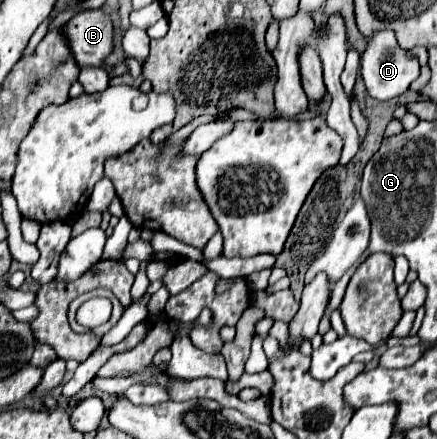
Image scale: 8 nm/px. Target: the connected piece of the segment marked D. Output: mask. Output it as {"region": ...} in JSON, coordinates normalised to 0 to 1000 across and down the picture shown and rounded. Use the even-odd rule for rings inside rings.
{"region":[[[870,71],[842,93],[842,112],[833,116],[824,139],[824,171],[838,189],[847,221],[865,230],[892,230],[902,221],[915,221],[924,207],[934,207],[938,189],[957,175],[957,166],[961,166],[957,139],[929,130],[929,116],[911,107],[911,93],[897,71]]]}

